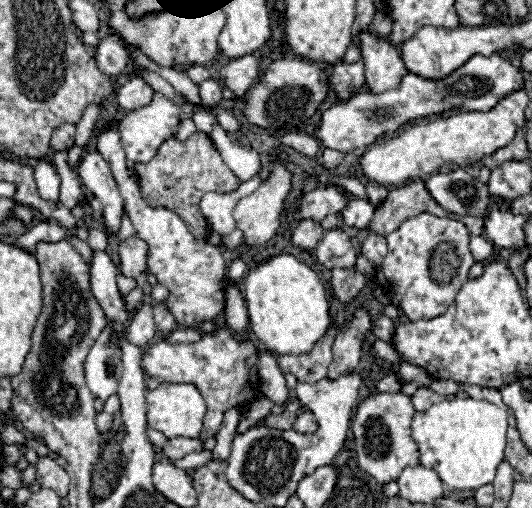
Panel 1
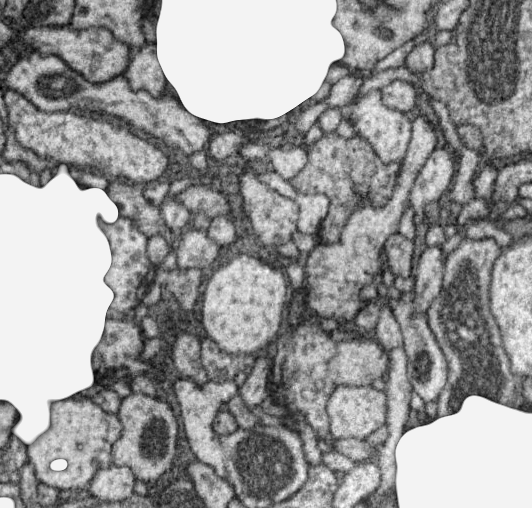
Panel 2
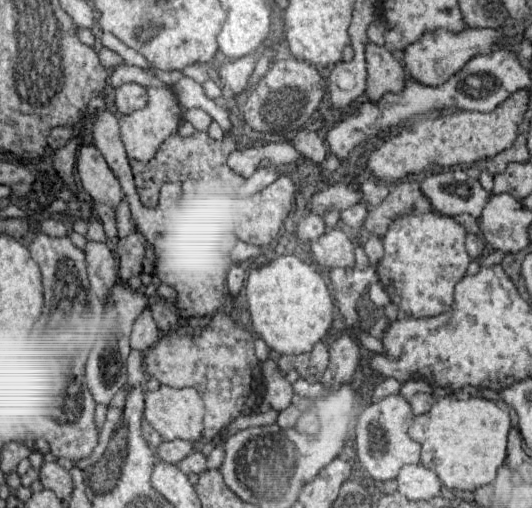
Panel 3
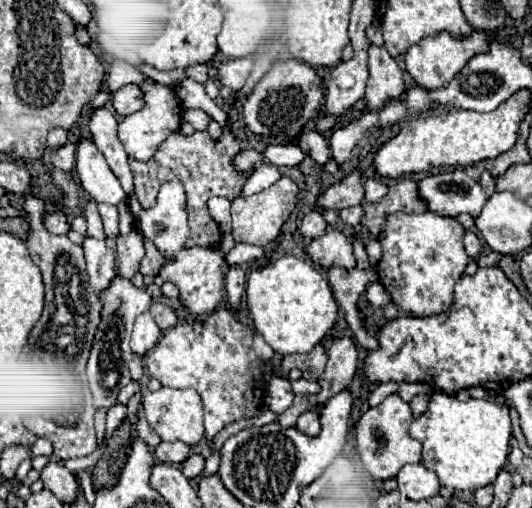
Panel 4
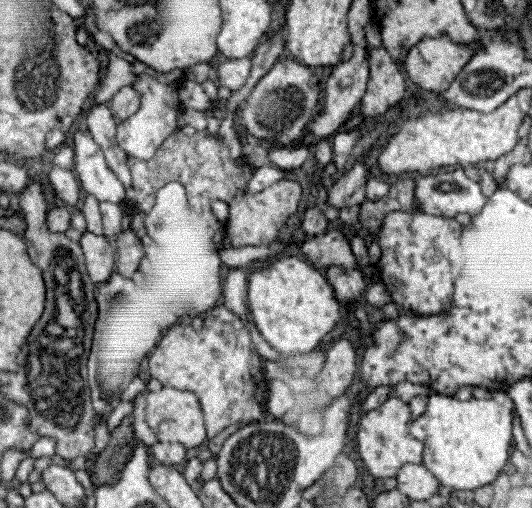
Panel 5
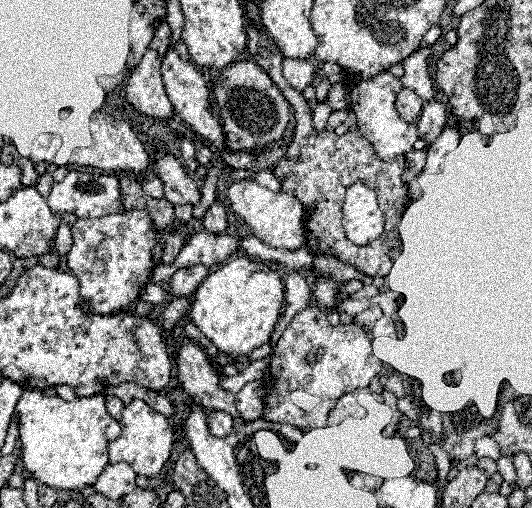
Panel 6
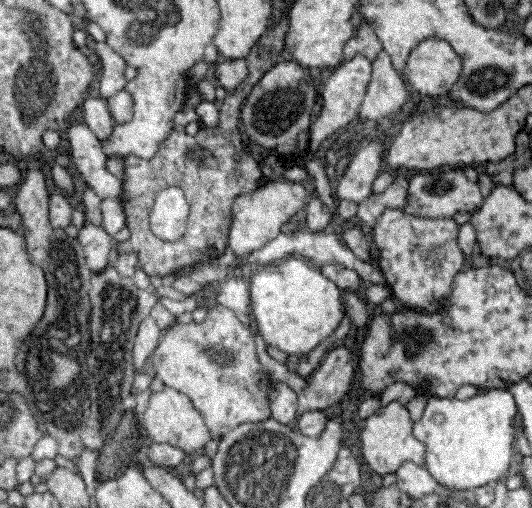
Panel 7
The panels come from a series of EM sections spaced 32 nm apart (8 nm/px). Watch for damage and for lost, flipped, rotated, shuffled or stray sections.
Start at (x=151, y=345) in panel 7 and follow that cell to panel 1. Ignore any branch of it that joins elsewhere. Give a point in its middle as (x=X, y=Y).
(x=142, y=330)

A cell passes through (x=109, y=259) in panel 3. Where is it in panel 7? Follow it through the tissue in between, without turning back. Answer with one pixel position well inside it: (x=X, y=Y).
(x=96, y=241)

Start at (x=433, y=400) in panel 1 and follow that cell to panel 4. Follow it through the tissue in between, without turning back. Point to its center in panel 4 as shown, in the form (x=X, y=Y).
(x=421, y=402)

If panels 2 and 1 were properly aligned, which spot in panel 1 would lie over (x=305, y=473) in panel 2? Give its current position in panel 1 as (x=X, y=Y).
(x=226, y=473)

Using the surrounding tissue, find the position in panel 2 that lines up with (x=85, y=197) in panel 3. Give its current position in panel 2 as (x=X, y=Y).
(x=446, y=197)

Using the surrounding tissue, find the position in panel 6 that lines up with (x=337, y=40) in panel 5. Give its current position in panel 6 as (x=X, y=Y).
(x=194, y=40)

